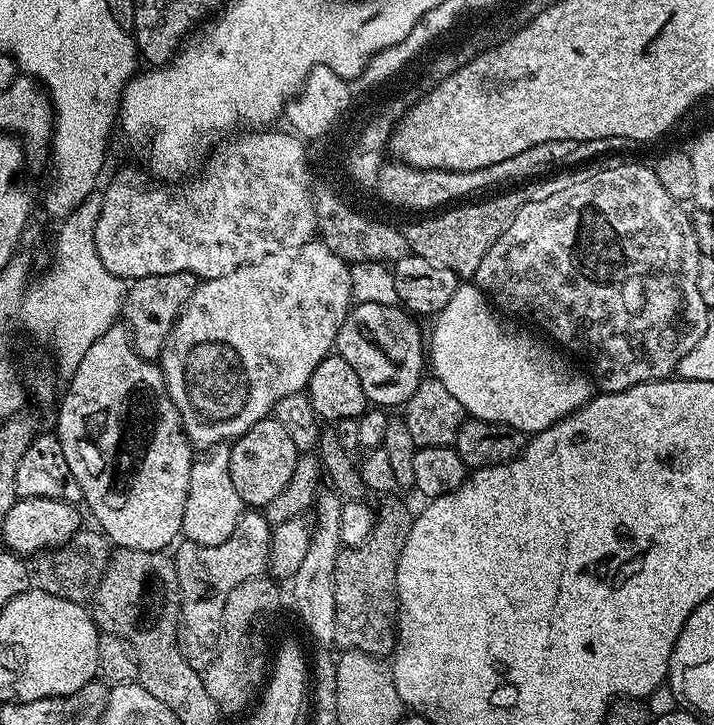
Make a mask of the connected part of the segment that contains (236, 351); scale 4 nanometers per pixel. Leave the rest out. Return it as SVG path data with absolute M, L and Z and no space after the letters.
M313 238L294 252L270 254L222 278L197 283L188 307L170 330L158 361L188 440L200 450L228 444L265 419L282 398L304 392L314 370L336 347L336 335L354 301L350 264Z

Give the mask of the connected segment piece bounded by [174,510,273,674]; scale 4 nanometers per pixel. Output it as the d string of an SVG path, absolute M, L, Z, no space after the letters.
M245 510L240 515L238 526L226 542L218 546L202 546L193 540L184 540L175 545L174 559L178 586L180 587L180 623L182 647L185 658L194 670L203 674L214 662L217 647L224 631L224 607L230 590L255 576L265 575L270 554L273 525L268 523L263 511Z

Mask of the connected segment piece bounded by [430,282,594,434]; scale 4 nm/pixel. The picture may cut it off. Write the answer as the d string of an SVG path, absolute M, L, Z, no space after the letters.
M460 282L457 289L454 290L454 296L450 298L450 302L446 303L445 308L440 311L439 315L435 317L434 322L436 325L432 328L432 340L430 336L430 372L435 379L442 382L442 386L446 386L446 390L450 390L450 394L454 394L454 398L458 398L458 402L462 402L465 413L469 417L478 420L489 420L490 422L498 422L499 424L505 424L506 426L514 426L518 430L522 430L526 434L535 434L546 430L550 426L554 426L563 416L569 416L571 412L576 412L582 405L588 403L594 395L594 384L587 375L584 376L575 368L572 364L567 364L564 361L564 356L557 350L551 343L543 344L539 340L539 335L531 336L528 332L523 332L520 328L515 328L511 324L511 319L505 318L497 309L494 307L491 299L484 293L481 288L477 288L475 283L472 282Z

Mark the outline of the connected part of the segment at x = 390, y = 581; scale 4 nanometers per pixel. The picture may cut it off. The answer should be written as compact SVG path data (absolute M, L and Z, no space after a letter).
M392 498L375 513L372 532L363 545L356 547L356 564L340 568L339 587L334 590L333 645L341 651L369 653L377 658L391 655L395 649L399 617L397 564L402 546L412 529L414 514L402 502Z

